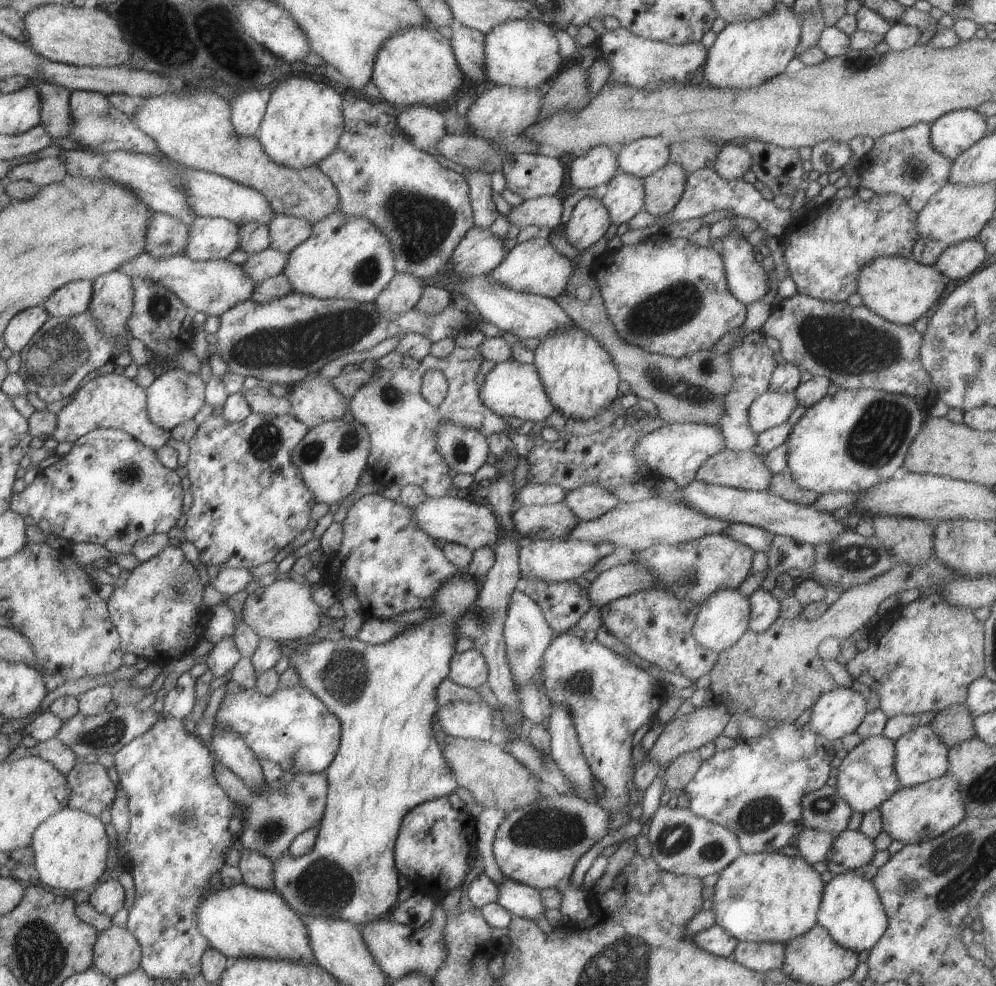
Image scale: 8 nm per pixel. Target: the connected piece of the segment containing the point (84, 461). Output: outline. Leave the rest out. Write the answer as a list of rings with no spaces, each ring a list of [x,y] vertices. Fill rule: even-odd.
[[[96,429],[92,430],[92,432],[88,432],[88,434],[76,440],[76,442],[73,442],[72,449],[68,454],[60,457],[60,460],[58,460],[56,464],[52,464],[50,468],[39,471],[32,484],[28,485],[22,492],[18,494],[14,493],[11,498],[11,509],[24,518],[26,516],[32,517],[35,524],[46,533],[46,535],[56,534],[56,536],[66,538],[66,540],[70,540],[70,542],[74,543],[96,543],[107,548],[108,552],[112,552],[112,554],[130,554],[131,548],[134,548],[134,544],[136,544],[138,540],[144,540],[147,536],[156,533],[167,534],[169,530],[176,526],[176,522],[178,522],[182,514],[184,514],[182,499],[186,492],[180,485],[180,480],[181,478],[178,472],[166,468],[162,462],[158,460],[154,449],[142,444],[132,435],[120,429]]]

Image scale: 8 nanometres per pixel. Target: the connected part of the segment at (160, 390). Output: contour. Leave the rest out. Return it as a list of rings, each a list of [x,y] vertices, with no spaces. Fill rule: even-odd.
[[[171,368],[156,377],[146,389],[148,416],[152,424],[171,431],[187,420],[192,420],[205,404],[205,383],[198,374]]]

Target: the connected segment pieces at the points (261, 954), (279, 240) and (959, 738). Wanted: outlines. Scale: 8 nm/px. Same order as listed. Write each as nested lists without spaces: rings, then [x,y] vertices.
[[[247,884],[208,892],[196,908],[196,924],[202,936],[228,958],[266,958],[317,964],[308,928],[295,910],[275,890],[256,890]]]
[[[275,215],[268,224],[270,240],[272,240],[270,248],[284,254],[292,252],[296,246],[312,236],[312,226],[313,224],[307,220],[298,217]]]
[[[955,704],[934,713],[934,718],[930,720],[929,725],[938,736],[941,736],[942,742],[948,748],[970,740],[976,734],[974,717],[965,704]]]

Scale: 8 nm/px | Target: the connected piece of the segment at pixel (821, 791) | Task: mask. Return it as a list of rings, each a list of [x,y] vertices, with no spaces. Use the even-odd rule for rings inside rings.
[[[824,785],[801,800],[804,828],[838,834],[848,828],[852,809],[836,787]]]

